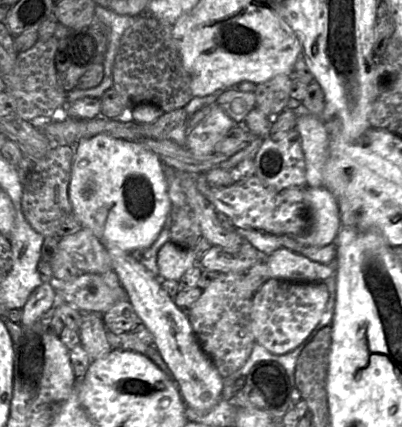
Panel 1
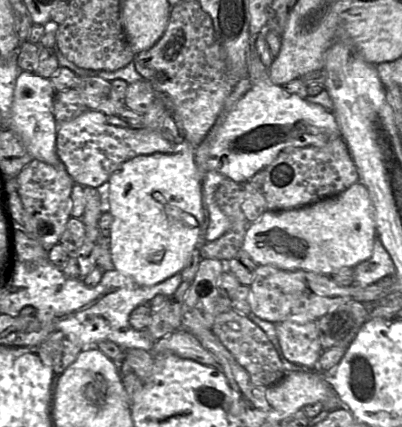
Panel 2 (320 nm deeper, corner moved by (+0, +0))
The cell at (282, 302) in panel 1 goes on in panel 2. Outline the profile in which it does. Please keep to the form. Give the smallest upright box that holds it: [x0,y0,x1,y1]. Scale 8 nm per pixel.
[275,321,322,370]

